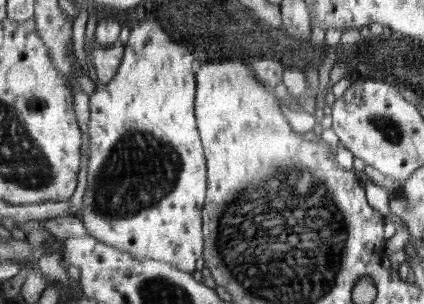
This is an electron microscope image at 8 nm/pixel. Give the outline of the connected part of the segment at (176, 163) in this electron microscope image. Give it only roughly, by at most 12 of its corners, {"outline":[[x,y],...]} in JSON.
{"outline":[[157,16],[90,95],[91,236],[193,273],[193,52]]}

